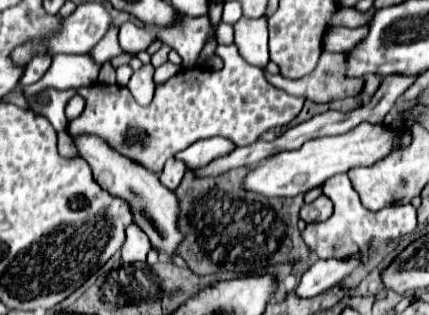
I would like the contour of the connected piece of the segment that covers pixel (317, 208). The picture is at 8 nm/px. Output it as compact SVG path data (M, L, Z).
M320 195L314 203L308 203L300 209L300 219L306 223L316 223L316 221L324 221L332 215L334 207L330 203L330 199L326 195Z

